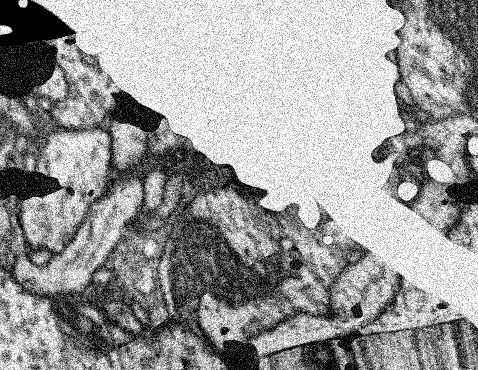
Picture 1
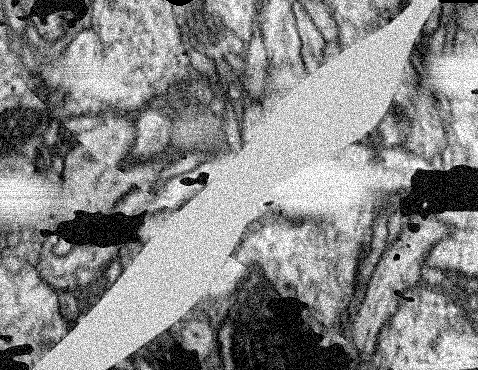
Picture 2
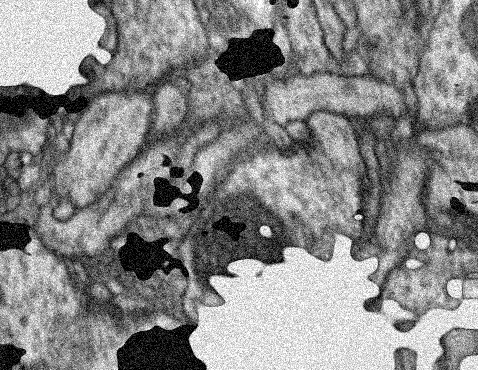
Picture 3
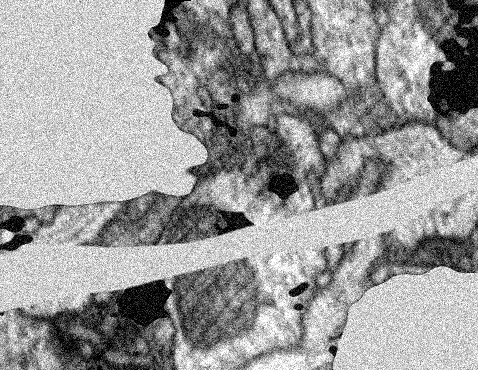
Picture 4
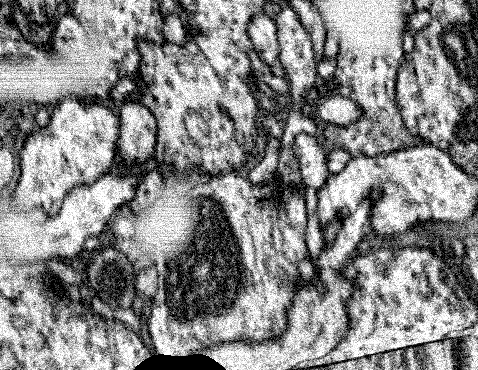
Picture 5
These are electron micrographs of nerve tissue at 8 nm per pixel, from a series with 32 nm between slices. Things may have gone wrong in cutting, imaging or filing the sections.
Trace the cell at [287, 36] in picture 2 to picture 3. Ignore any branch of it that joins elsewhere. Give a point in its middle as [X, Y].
[306, 34]

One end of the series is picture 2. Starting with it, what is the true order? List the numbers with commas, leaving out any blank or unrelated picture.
2, 3, 1, 4, 5

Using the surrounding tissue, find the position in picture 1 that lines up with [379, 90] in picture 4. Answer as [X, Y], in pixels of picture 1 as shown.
[405, 85]

